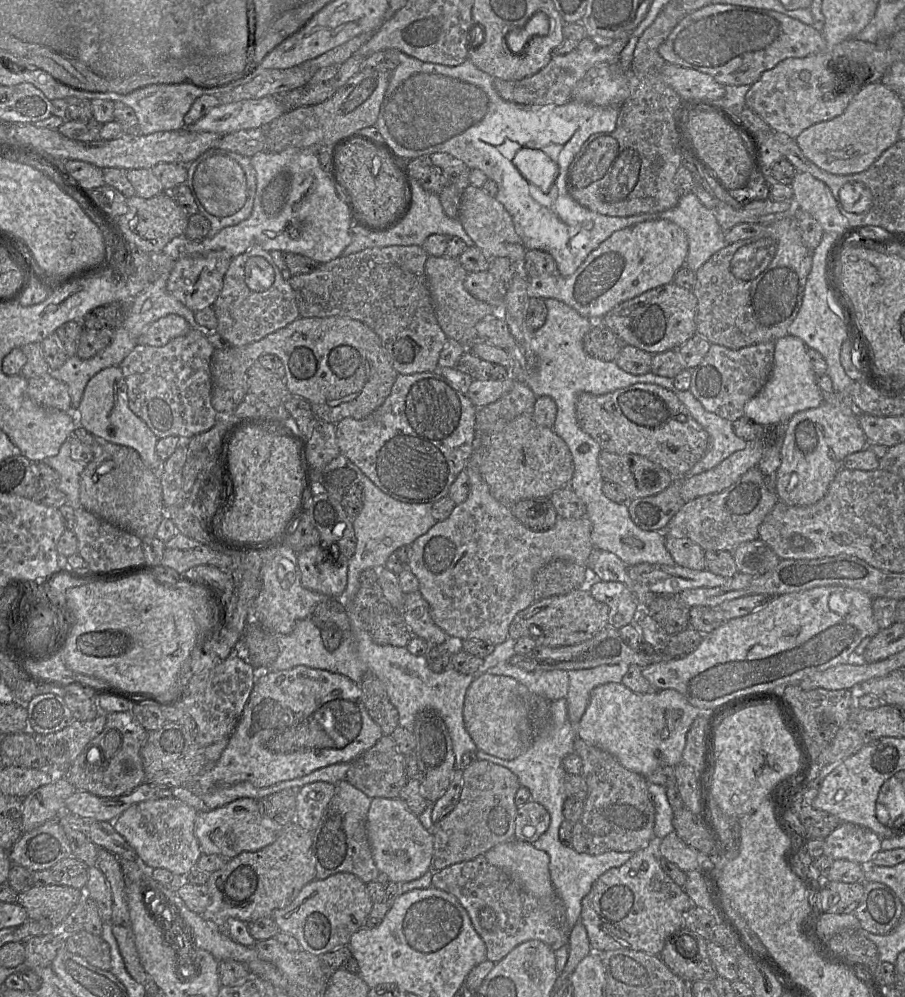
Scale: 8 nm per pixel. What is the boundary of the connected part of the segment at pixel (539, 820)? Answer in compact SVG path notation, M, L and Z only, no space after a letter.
M530 800L517 808L514 838L526 843L534 843L549 828L550 815L539 803Z

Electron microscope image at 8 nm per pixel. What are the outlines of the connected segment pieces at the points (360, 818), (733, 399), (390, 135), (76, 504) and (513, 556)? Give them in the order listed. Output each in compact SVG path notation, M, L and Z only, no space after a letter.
M349 782L335 784L334 795L312 835L315 880L337 873L352 873L365 884L376 881L377 869L367 837L366 821L372 799Z
M767 341L740 349L711 344L701 363L691 370L689 391L710 412L731 422L744 416L746 403L765 386L774 364L775 341Z
M401 54L401 60L396 69L391 72L388 88L386 90L381 108L377 117L375 127L383 137L384 141L400 156L407 160L411 160L424 155L431 155L433 153L447 153L451 156L463 161L471 170L480 169L488 178L495 181L498 187L496 200L501 202L505 209L512 217L515 231L523 241L528 250L542 250L550 253L557 264L557 274L562 277L571 276L586 260L588 255L595 250L603 241L609 238L615 231L633 226L637 223L665 219L669 220L681 228L683 228L688 236L688 255L685 266L693 271L697 271L714 253L718 252L727 244L725 240L725 231L718 223L716 216L711 209L715 209L719 203L723 203L717 199L711 192L707 191L699 182L694 186L692 192L681 196L678 204L666 211L642 213L627 217L616 217L602 215L593 212L579 203L577 203L568 193L566 189L566 175L568 168L573 161L574 157L581 150L583 144L594 134L602 132L613 132L616 129L617 119L619 115L619 107L615 106L600 106L586 102L570 101L564 105L544 105L544 106L526 106L519 105L504 100L494 87L494 77L478 69L470 60L466 60L457 66L447 66L442 64L424 62L416 58L410 57L406 54Z
M70 440L65 441L57 455L44 459L42 462L55 469L60 475L57 488L67 496L67 504L74 509L81 507L80 476L87 464L71 458Z
M515 381L513 388L497 401L477 410L473 453L467 464L470 491L467 499L456 505L450 516L438 521L411 545L409 570L419 581L419 592L430 606L435 624L454 642L482 640L494 646L509 637L509 627L516 614L528 608L536 599L534 576L545 565L565 560L587 565L594 546L591 541L592 523L585 516L579 519L558 517L554 527L546 531L533 531L525 527L512 513L510 507L500 503L490 493L489 487L477 469L477 449L484 435L502 430L508 423L521 415L532 415L536 395L522 382Z

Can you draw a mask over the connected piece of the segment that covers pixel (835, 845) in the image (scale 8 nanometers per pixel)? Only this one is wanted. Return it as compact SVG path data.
M850 822L840 825L824 839L824 854L836 859L845 859L868 866L876 853L881 851L881 837L865 827Z

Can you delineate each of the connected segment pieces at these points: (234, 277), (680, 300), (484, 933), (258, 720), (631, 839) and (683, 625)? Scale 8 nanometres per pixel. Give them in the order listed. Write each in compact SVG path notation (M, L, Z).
M252 248L232 258L214 309L218 332L233 347L244 346L286 327L300 317L295 293L270 253Z
M672 282L618 304L596 323L612 330L625 345L654 355L677 350L692 338L697 333L696 314L697 298L693 291Z
M484 855L434 872L431 886L457 898L467 911L474 929L485 942L487 959L494 963L529 940L542 941L553 951L568 943L566 909L559 897L554 917L542 907L539 899L526 892L504 871L490 864Z
M296 666L288 670L281 670L269 673L258 673L249 700L246 703L241 718L228 738L228 743L220 758L211 769L202 772L185 787L193 793L202 795L214 787L228 786L240 782L249 782L256 788L269 787L282 781L289 781L301 778L311 772L343 762L351 762L360 754L371 748L381 737L383 732L380 726L371 718L362 700L362 693L358 685L348 677L326 670L313 669L306 666Z
M578 736L574 753L582 760L580 775L588 787L580 823L609 851L636 852L644 848L654 837L655 824L655 807L646 778L625 769L610 754L588 745Z
M652 596L644 612L672 636L689 627L689 610L677 596Z

